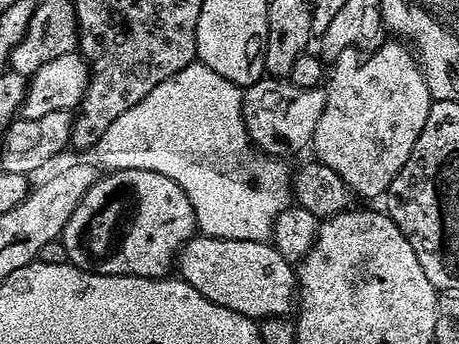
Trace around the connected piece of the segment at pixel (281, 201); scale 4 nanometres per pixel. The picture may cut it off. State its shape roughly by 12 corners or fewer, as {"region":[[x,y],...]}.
{"region":[[193,63],[95,144],[153,170],[198,231],[266,241],[293,172],[257,151],[243,93]]}

